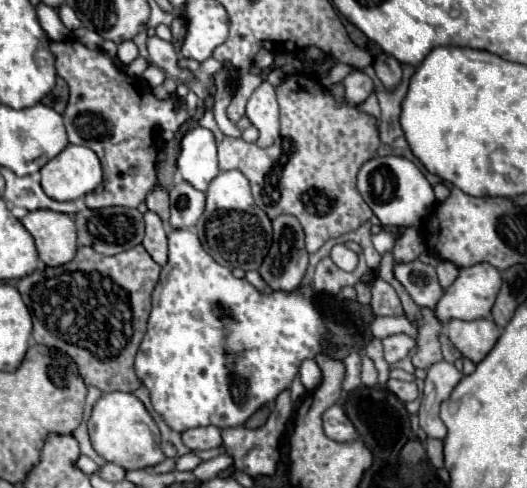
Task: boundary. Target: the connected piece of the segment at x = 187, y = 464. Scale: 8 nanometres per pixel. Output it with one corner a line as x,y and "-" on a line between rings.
189,452
189,454
179,456
179,458
175,460
175,470
193,470
199,462
201,462
201,460
199,460
193,452

